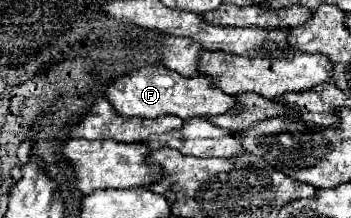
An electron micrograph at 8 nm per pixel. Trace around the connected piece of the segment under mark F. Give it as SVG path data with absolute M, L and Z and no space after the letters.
M143 66L125 74L109 84L105 90L105 98L111 102L113 110L123 118L159 118L165 114L179 116L183 120L193 116L217 116L225 114L231 106L235 106L235 98L227 96L217 86L211 86L207 76L183 78L181 74L167 70L165 66Z

